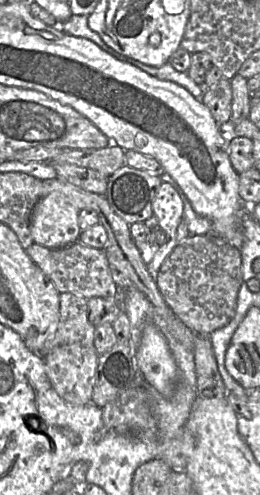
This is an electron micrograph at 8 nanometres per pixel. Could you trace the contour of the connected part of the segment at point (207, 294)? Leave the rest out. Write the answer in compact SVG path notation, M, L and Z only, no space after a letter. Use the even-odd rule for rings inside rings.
M215 232L189 236L164 261L156 282L176 316L194 333L209 335L227 325L235 316L243 283L240 250Z

